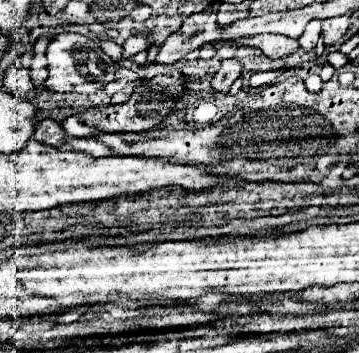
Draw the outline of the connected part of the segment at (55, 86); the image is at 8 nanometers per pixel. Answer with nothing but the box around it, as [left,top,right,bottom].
[46,32,114,94]

